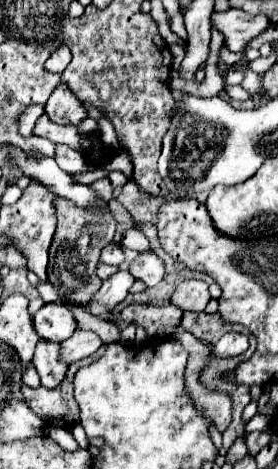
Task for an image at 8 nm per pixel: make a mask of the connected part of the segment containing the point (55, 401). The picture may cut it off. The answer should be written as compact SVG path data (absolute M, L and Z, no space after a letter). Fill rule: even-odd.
M103 343L101 347L93 355L86 357L73 365L69 365L67 369L67 375L65 379L61 381L59 387L53 387L53 389L47 389L47 387L37 387L37 389L31 389L31 387L23 387L23 395L25 395L25 401L29 403L29 407L47 423L51 423L53 427L65 427L63 421L69 413L69 401L71 399L71 379L75 375L75 371L79 367L89 365L99 357L103 356L103 353L107 351L111 343Z

